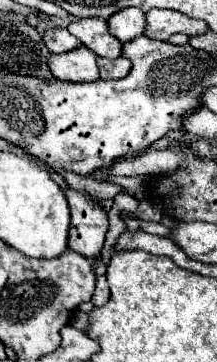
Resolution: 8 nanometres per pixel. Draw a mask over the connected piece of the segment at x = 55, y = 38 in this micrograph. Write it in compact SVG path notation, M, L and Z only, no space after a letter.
M51 27L43 33L43 41L51 53L67 53L73 49L81 47L81 41L73 37L67 29L61 27Z

